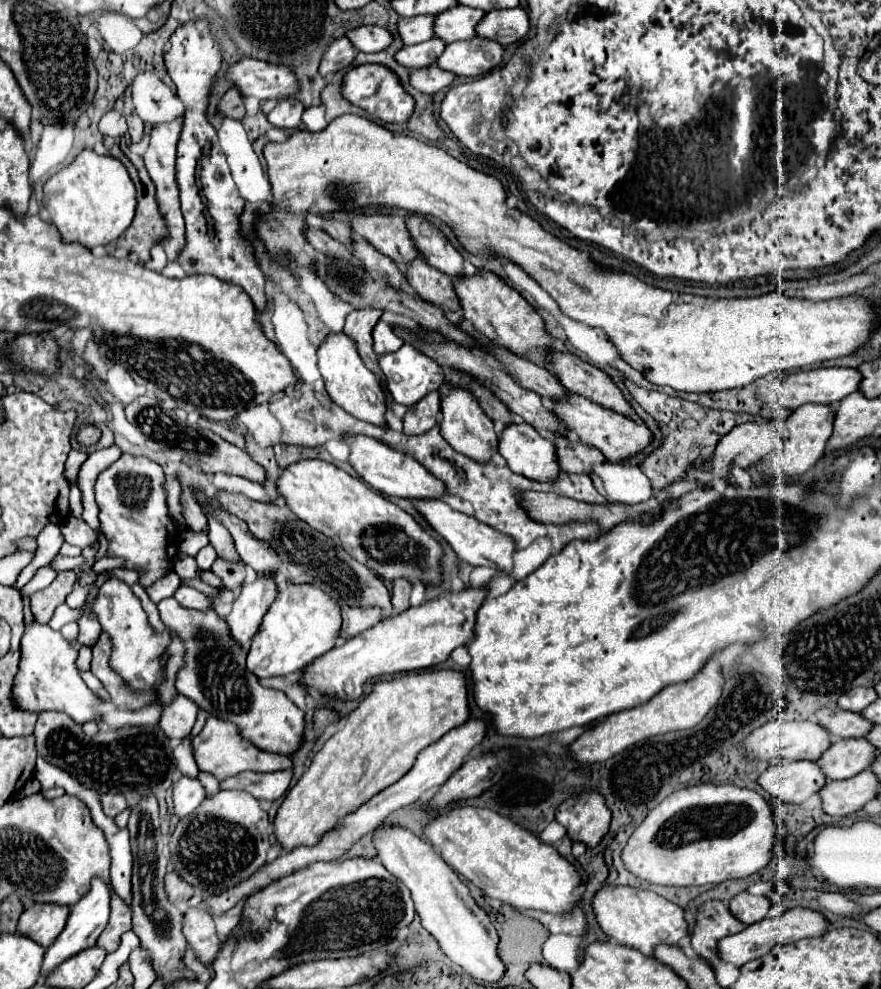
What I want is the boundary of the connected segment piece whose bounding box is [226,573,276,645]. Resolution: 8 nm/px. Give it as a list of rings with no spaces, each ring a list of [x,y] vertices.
[[[258,575],[256,581],[244,583],[236,597],[230,615],[226,617],[232,637],[240,645],[250,645],[266,609],[276,599],[276,575]]]

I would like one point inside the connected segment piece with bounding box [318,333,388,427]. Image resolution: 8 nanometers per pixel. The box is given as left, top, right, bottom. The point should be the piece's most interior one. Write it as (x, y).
(354, 388)

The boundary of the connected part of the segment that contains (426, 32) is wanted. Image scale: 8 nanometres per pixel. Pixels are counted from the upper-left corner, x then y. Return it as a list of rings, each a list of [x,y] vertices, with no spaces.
[[[406,17],[406,19],[400,19],[398,21],[398,35],[400,35],[400,39],[406,47],[428,41],[428,39],[434,37],[432,23],[434,23],[434,17],[410,17],[410,19]]]

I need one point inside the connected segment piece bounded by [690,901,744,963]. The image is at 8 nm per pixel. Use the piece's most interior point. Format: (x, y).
(713, 921)

